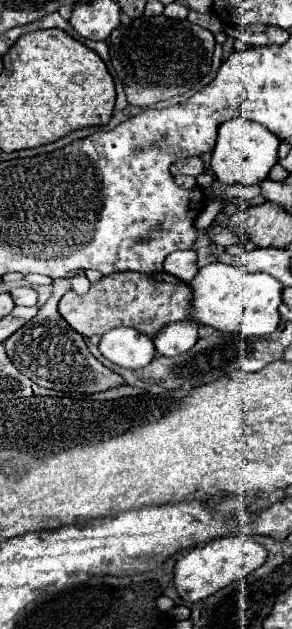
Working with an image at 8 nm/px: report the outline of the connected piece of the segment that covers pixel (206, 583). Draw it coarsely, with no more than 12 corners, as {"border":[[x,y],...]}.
{"border":[[251,537],[197,545],[175,565],[183,601],[253,573],[267,551]]}

